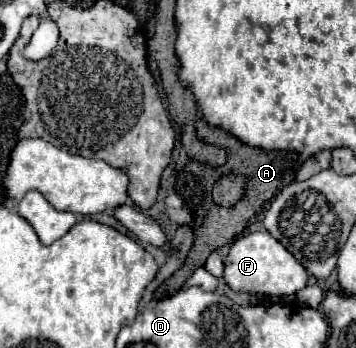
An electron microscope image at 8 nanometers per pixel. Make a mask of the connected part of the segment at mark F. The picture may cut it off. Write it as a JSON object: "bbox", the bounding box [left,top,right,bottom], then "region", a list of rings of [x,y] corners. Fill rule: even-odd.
{"bbox":[222,230,308,296],"region":[[[266,230],[246,232],[232,242],[222,278],[236,292],[252,292],[268,296],[290,296],[308,284],[306,268]]]}

